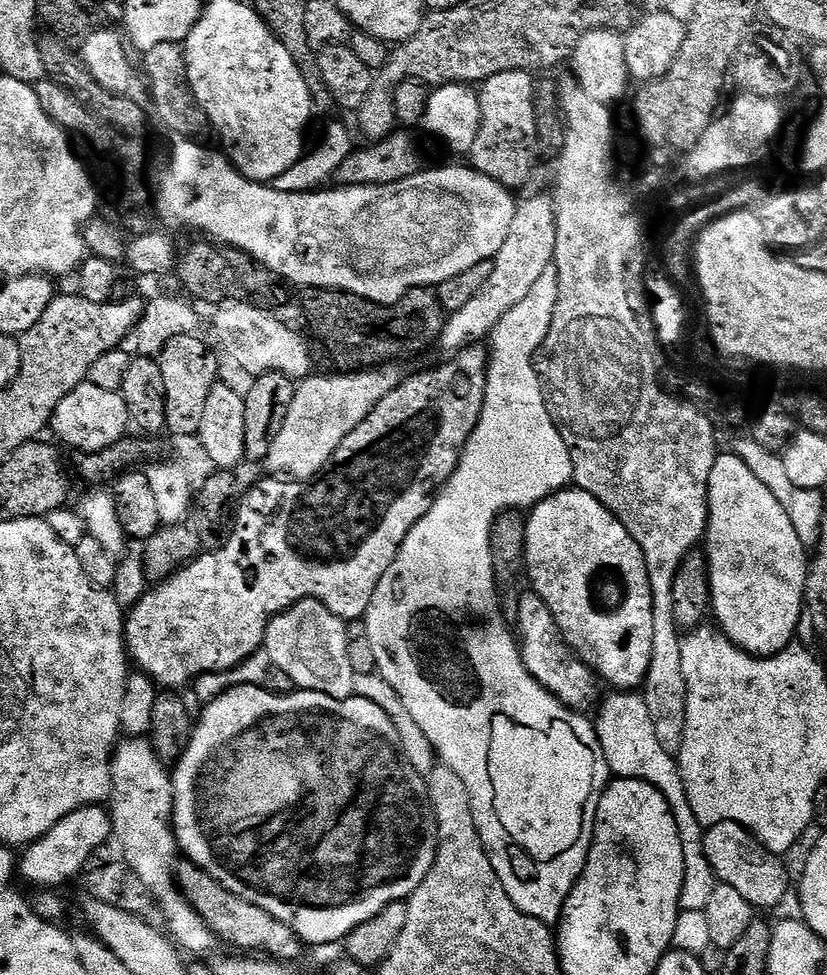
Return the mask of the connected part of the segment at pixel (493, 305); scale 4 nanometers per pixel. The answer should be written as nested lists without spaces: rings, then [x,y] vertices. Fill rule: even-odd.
[[[547,195],[532,196],[524,201],[521,199],[511,222],[506,225],[502,250],[498,250],[491,261],[490,278],[486,278],[482,290],[478,290],[478,294],[474,294],[474,298],[470,298],[470,302],[466,302],[462,310],[451,313],[445,319],[438,341],[439,347],[444,347],[445,353],[455,354],[469,344],[483,341],[497,322],[507,312],[514,310],[514,306],[518,306],[518,302],[522,302],[526,294],[530,294],[534,282],[538,282],[538,278],[549,271],[555,255],[556,212],[552,208],[551,199]]]

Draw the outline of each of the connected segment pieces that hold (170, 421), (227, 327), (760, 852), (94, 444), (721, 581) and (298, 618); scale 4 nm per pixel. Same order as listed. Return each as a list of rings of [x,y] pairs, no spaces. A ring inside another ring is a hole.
[[[199,335],[170,338],[160,351],[162,379],[166,382],[166,428],[176,436],[195,437],[202,426],[202,410],[206,410],[208,389],[217,383],[220,364],[216,356],[200,341]]]
[[[228,300],[226,303],[219,305],[215,309],[215,312],[214,326],[216,328],[216,336],[220,339],[220,344],[224,347],[225,354],[242,371],[249,372],[249,377],[255,378],[262,375],[263,372],[277,372],[283,376],[288,376],[294,382],[299,382],[313,375],[314,361],[308,352],[308,347],[304,339],[298,334],[294,334],[294,330],[290,330],[282,322],[278,322],[268,311],[264,311],[260,307],[254,307],[253,304]]]
[[[723,820],[711,825],[704,833],[704,849],[717,881],[734,886],[734,890],[738,890],[738,894],[742,894],[742,898],[746,898],[746,902],[750,902],[753,909],[776,908],[783,902],[784,895],[788,892],[788,872],[780,861],[783,859],[777,853],[764,847],[748,829],[743,828],[738,822]]]
[[[85,382],[66,394],[62,402],[58,402],[58,410],[54,410],[50,428],[56,431],[55,439],[61,445],[69,444],[77,448],[80,454],[95,454],[125,439],[127,432],[124,431],[130,428],[128,407],[119,392],[102,390],[102,386]]]
[[[728,450],[728,453],[717,455],[714,466],[710,470],[710,482],[708,483],[708,531],[706,533],[706,555],[708,558],[708,584],[712,587],[712,603],[710,605],[711,615],[716,615],[715,623],[725,636],[729,636],[739,648],[745,652],[753,653],[757,656],[774,656],[781,652],[783,648],[789,647],[793,643],[792,635],[796,632],[796,627],[800,624],[800,612],[805,611],[804,587],[808,577],[809,553],[806,546],[798,538],[798,530],[794,530],[794,522],[790,522],[790,514],[782,510],[782,502],[774,498],[774,494],[760,481],[758,474],[742,462],[742,458],[737,456],[735,451]]]
[[[306,599],[292,604],[284,612],[280,612],[272,618],[267,632],[264,633],[262,648],[269,652],[273,668],[286,670],[286,674],[290,674],[290,678],[294,678],[297,689],[305,692],[321,692],[330,698],[345,700],[354,694],[352,687],[356,677],[356,673],[350,666],[350,658],[347,656],[347,642],[347,623],[338,619],[330,610],[326,610],[322,601]]]

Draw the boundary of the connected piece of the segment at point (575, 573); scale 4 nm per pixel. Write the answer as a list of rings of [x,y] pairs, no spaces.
[[[575,486],[562,488],[560,491],[552,493],[545,500],[541,500],[535,508],[531,509],[526,517],[524,566],[526,569],[526,579],[528,578],[529,582],[532,583],[531,591],[535,595],[540,596],[542,602],[546,602],[546,606],[550,606],[550,614],[554,614],[554,622],[560,627],[560,634],[568,643],[568,647],[589,668],[595,671],[597,677],[605,685],[607,685],[606,683],[612,684],[608,686],[616,690],[639,689],[650,670],[650,662],[654,654],[654,610],[652,609],[650,578],[648,577],[646,562],[638,542],[634,542],[634,538],[630,538],[626,526],[622,526],[622,522],[618,522],[616,515],[610,510],[606,510],[606,506],[602,506],[602,502],[598,502],[598,498],[594,498],[594,494],[590,494],[586,490]]]

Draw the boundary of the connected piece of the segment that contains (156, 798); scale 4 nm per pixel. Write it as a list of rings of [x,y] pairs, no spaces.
[[[124,738],[117,743],[112,754],[112,795],[110,797],[110,815],[115,843],[124,852],[131,875],[140,879],[140,884],[156,899],[171,939],[185,953],[208,952],[212,943],[218,940],[216,933],[210,931],[204,919],[196,912],[195,906],[188,903],[178,883],[178,841],[172,823],[172,777],[169,769],[152,749],[151,739]]]

